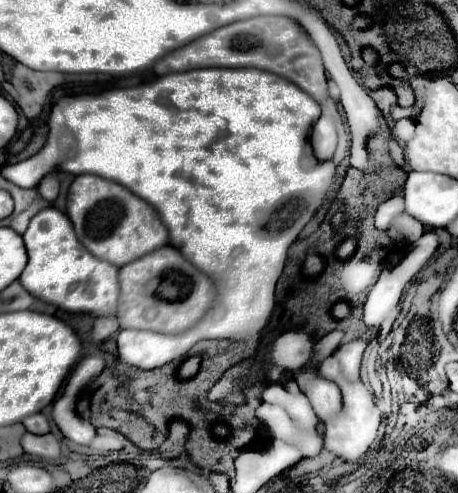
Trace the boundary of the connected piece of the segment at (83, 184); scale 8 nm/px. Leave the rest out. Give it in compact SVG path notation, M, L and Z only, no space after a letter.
M82 174L72 182L68 194L68 216L76 228L78 240L96 258L118 268L168 244L168 230L160 222L156 210L126 186L100 176Z

